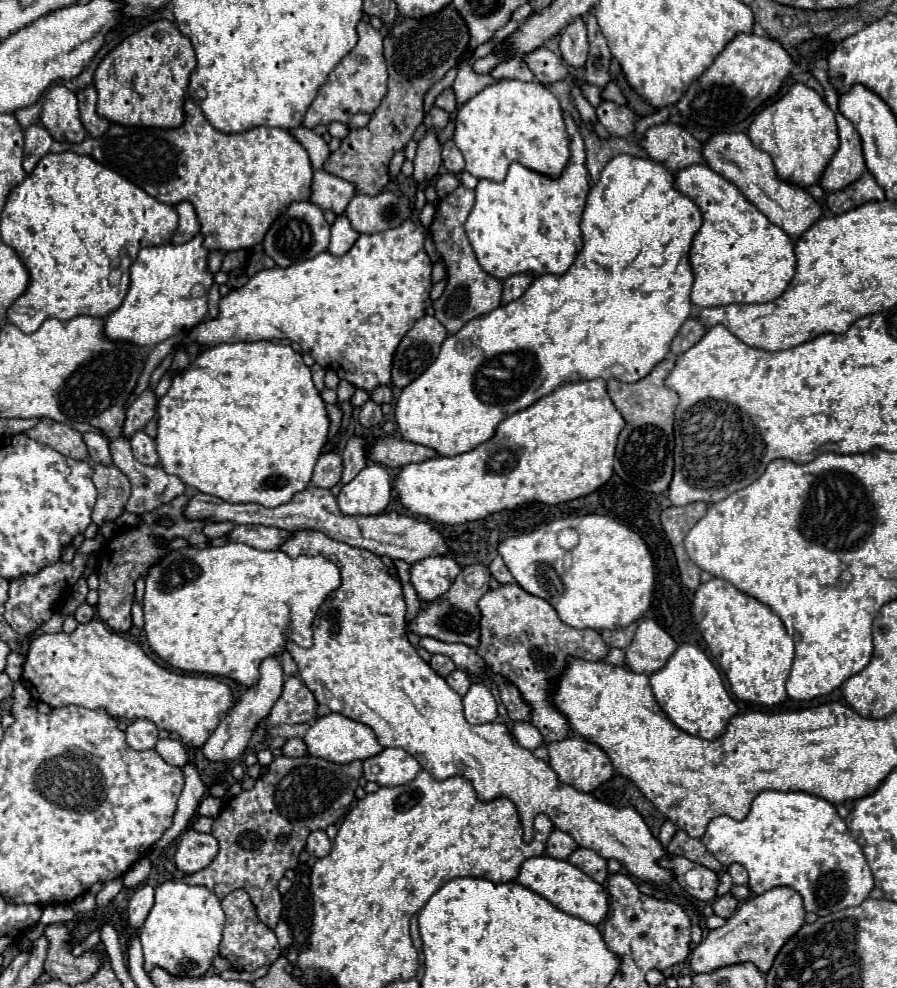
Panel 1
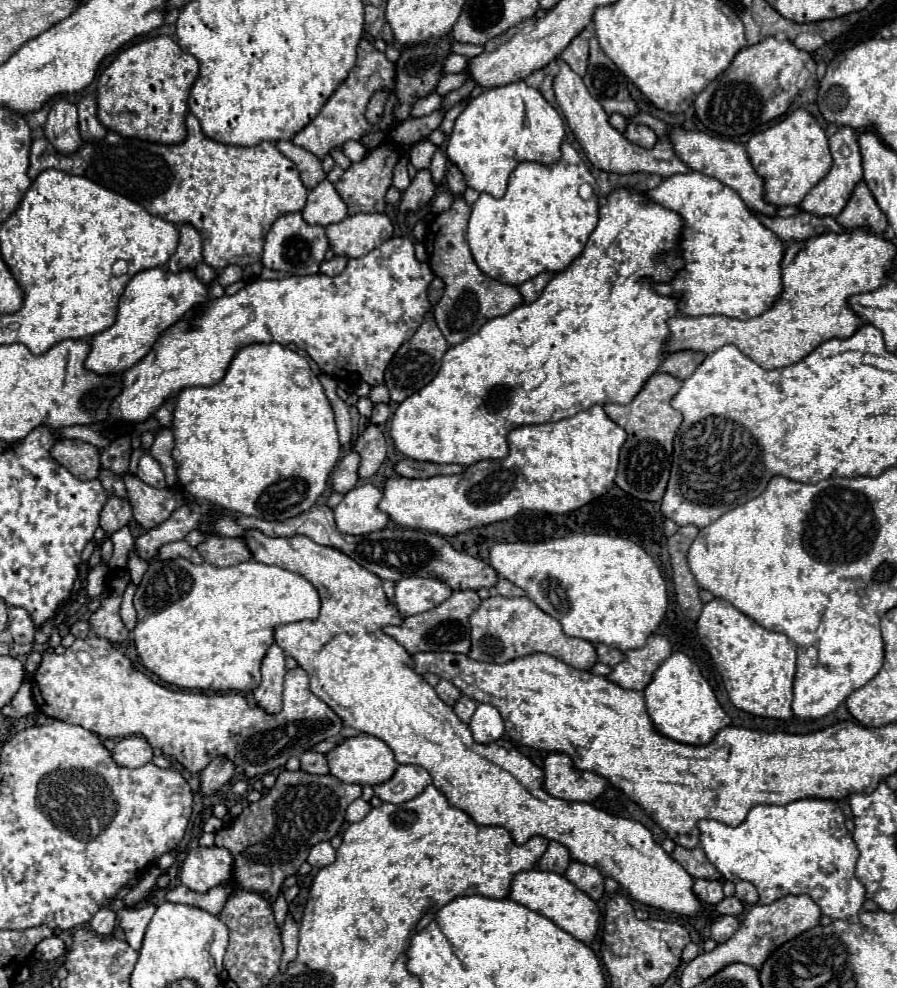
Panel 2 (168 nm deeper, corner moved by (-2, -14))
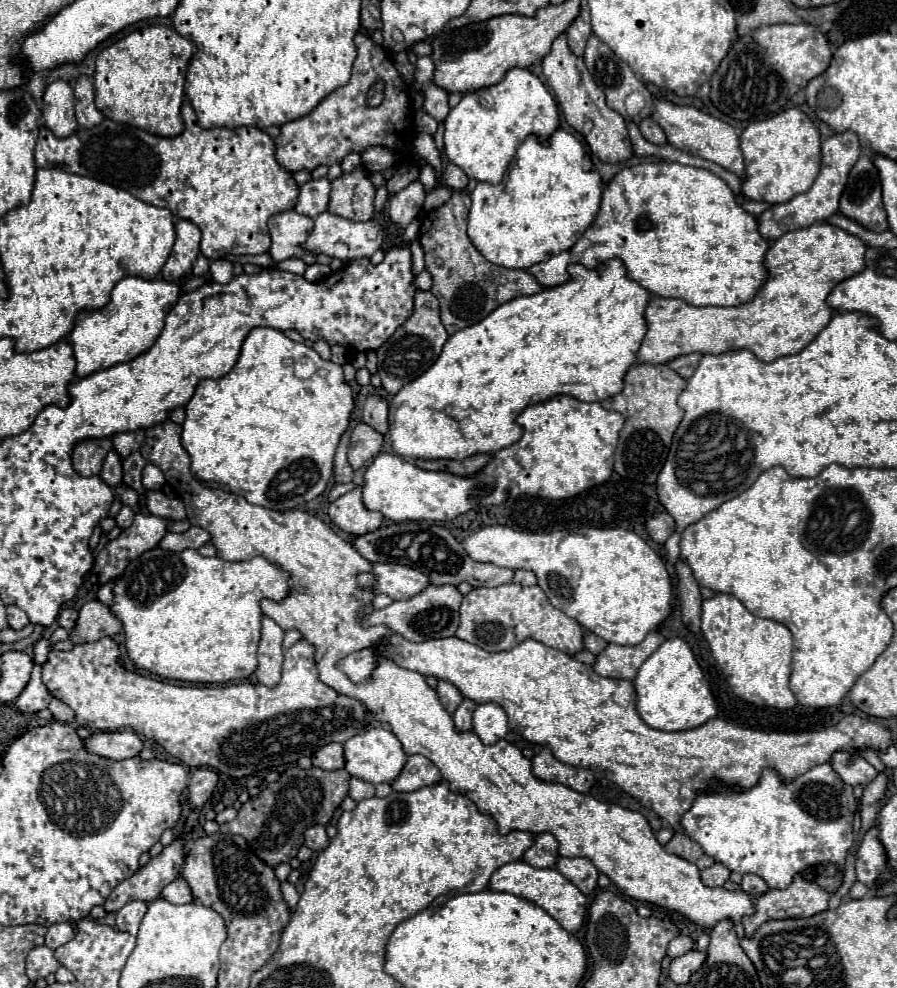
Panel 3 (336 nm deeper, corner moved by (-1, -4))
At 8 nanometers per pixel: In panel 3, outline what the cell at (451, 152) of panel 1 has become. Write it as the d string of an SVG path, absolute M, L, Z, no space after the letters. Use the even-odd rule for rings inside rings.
M447 164L445 172L443 172L443 180L451 190L465 190L465 186L469 182L467 174L461 168L457 168L455 164Z

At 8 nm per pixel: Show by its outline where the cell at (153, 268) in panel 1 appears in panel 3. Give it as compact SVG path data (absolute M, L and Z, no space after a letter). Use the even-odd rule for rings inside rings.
M125 276L115 284L111 290L109 302L99 310L81 310L77 314L75 326L71 334L67 336L67 342L73 348L77 368L75 374L79 378L85 378L93 372L111 368L113 364L123 364L133 358L137 358L141 352L149 350L161 328L163 320L173 308L173 304L179 300L179 284L167 282L167 280L145 280L137 276Z

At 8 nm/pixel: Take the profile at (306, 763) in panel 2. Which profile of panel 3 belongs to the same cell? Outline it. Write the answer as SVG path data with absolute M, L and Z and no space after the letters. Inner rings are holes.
M327 744L319 752L313 754L313 766L321 770L339 770L345 766L345 756L343 756L343 746L341 744Z

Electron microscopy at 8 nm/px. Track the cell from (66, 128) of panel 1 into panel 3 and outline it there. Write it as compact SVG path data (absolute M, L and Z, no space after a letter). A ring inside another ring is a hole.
M55 80L43 94L41 112L45 126L59 138L71 136L77 128L75 120L75 94L65 80Z

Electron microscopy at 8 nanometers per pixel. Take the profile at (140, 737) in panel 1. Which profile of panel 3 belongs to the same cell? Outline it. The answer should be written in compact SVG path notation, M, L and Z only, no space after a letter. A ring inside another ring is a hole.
M117 730L117 732L93 732L83 740L85 750L109 760L125 760L133 758L141 752L143 742L135 732Z

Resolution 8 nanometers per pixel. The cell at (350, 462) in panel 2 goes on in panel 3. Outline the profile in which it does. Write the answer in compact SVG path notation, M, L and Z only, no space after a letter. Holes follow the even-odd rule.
M359 422L351 432L349 452L347 452L353 470L361 468L367 460L377 456L381 452L381 446L383 446L383 434L373 430L369 424Z

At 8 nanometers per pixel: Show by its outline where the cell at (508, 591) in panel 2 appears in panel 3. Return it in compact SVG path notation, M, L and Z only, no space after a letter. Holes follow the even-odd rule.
M517 570L513 582L521 584L521 586L535 586L537 584L537 576L531 570Z

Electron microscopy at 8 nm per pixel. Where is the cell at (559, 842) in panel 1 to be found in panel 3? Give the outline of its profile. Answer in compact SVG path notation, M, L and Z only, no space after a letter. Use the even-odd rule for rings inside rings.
M537 834L533 846L523 854L523 860L527 864L533 864L535 868L553 868L559 858L557 846L559 842L553 834Z

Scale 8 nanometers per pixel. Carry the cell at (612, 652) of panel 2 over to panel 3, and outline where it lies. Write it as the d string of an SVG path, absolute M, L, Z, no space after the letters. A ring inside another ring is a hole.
M587 632L587 634L583 636L583 646L585 646L585 650L589 650L589 652L593 652L593 654L599 654L599 652L607 646L607 642L605 642L603 638Z

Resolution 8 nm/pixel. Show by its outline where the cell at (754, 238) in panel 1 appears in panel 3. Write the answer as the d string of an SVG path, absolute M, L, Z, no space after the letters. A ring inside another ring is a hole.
M645 162L623 168L613 176L603 190L603 202L595 222L571 250L531 266L529 272L543 286L559 286L571 278L567 272L571 264L597 268L611 258L621 258L627 268L627 278L641 284L651 294L681 298L691 306L739 306L749 302L767 278L767 270L763 266L767 248L769 242L761 238L755 216L745 212L735 202L735 194L719 176L709 170L683 166L677 162ZM641 218L647 218L651 224L649 230L637 228Z

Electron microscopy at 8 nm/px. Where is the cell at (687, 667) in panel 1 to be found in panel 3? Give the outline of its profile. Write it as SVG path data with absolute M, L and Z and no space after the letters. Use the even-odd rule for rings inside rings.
M681 638L665 640L651 658L643 662L633 678L633 688L637 692L637 714L651 728L667 732L689 730L717 716L718 708L710 684L705 680L689 644Z

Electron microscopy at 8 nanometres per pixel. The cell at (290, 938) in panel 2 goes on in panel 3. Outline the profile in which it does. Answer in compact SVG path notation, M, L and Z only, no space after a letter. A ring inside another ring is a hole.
M285 880L285 882L281 884L281 892L283 892L283 898L285 898L285 902L289 904L289 908L291 908L291 912L293 912L295 906L297 906L297 900L299 900L299 894L297 894L295 886Z

